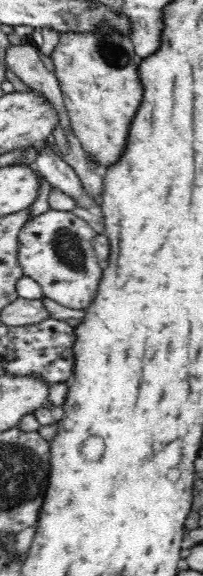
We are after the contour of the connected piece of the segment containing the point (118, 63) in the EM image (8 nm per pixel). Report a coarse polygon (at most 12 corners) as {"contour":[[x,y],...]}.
{"contour":[[108,24],[50,52],[70,126],[99,170],[141,104],[142,58]]}

